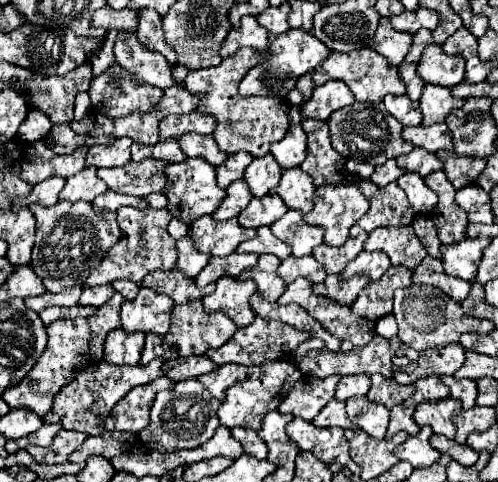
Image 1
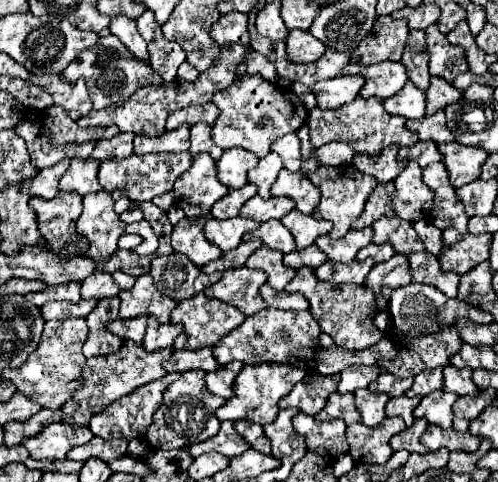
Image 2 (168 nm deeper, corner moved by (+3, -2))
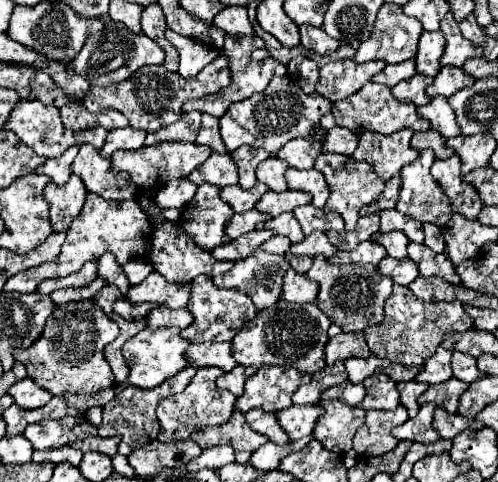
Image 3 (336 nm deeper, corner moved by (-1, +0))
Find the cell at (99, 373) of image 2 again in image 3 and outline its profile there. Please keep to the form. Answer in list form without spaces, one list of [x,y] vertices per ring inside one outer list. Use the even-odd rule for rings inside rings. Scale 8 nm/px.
[[[145,328],[139,334],[135,334],[133,338],[129,338],[123,344],[123,356],[127,360],[129,366],[129,378],[121,384],[117,384],[117,392],[121,392],[125,386],[139,386],[139,388],[155,388],[161,382],[165,382],[167,378],[175,376],[177,372],[181,372],[183,368],[189,366],[189,360],[185,356],[187,346],[191,344],[189,340],[183,340],[179,328]]]

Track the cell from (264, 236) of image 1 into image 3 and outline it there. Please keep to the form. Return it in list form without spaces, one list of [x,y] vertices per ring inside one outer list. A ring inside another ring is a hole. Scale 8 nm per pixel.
[[[293,212],[279,214],[279,216],[271,218],[271,220],[267,220],[267,224],[259,224],[259,230],[261,230],[261,228],[269,228],[269,230],[281,234],[281,236],[287,236],[293,244],[295,244],[295,242],[301,242],[301,240],[305,238],[305,234],[303,234],[303,230],[299,228],[299,222],[295,220]]]

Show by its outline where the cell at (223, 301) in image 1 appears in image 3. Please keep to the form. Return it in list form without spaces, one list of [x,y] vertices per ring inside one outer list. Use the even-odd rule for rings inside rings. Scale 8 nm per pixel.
[[[257,248],[251,256],[235,262],[235,266],[223,276],[215,276],[213,282],[219,288],[237,288],[245,292],[257,310],[273,306],[283,292],[283,276],[291,266],[283,256],[269,254]]]

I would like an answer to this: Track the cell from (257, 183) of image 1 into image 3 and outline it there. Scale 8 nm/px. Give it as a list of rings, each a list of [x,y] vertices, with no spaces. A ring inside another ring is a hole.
[[[269,158],[263,164],[259,164],[259,168],[257,168],[257,180],[263,182],[263,184],[267,184],[269,190],[285,192],[287,190],[285,170],[287,170],[287,164],[283,164],[277,158]]]

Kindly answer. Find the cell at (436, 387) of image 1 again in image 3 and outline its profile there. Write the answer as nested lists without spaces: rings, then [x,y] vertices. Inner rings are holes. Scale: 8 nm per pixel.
[[[439,346],[435,350],[435,354],[423,364],[423,370],[415,376],[415,380],[419,382],[427,382],[427,384],[441,384],[447,382],[453,374],[451,374],[451,350],[445,350],[443,346]]]

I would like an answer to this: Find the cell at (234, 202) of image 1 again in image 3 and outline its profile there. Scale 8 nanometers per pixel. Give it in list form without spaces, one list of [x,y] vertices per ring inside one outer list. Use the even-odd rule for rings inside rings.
[[[255,184],[251,190],[245,190],[241,186],[229,186],[229,188],[221,190],[221,196],[223,196],[223,200],[227,200],[227,204],[231,204],[231,208],[235,212],[247,212],[261,200],[261,196],[267,190],[269,188],[265,184]]]

